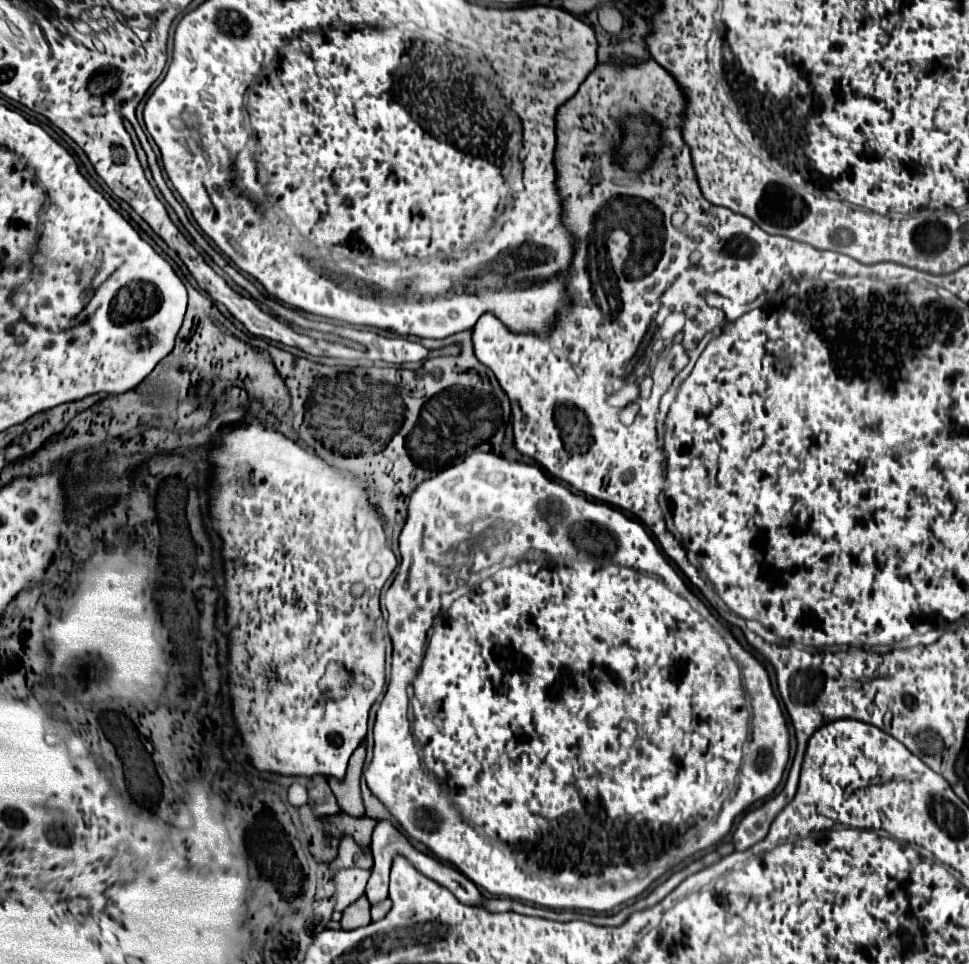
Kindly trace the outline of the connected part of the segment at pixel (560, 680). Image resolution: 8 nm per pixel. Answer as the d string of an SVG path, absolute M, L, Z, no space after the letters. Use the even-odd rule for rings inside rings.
M471 453L465 461L453 464L449 466L449 469L439 471L435 477L423 481L411 493L411 497L409 497L409 515L407 515L407 523L405 523L405 527L401 531L401 537L399 537L399 549L401 549L401 563L397 567L395 581L393 581L391 589L385 595L385 607L389 611L387 631L389 631L393 647L389 685L387 685L387 691L381 705L379 705L377 721L375 721L375 729L373 729L373 739L375 739L373 761L371 761L369 767L363 770L362 777L365 777L369 789L391 811L391 815L397 819L399 827L409 837L425 843L435 857L455 865L465 877L475 881L475 885L487 889L493 895L505 895L505 897L511 897L511 899L527 901L527 903L549 907L549 909L589 909L589 911L597 911L597 913L609 911L609 909L613 909L613 907L617 907L621 903L629 901L629 899L639 897L655 879L659 879L673 865L681 863L685 857L693 855L695 851L701 851L718 844L729 833L733 819L741 811L745 811L751 803L771 795L775 791L775 787L779 785L779 781L783 777L783 767L787 765L787 759L789 759L789 731L787 731L785 717L779 711L779 701L775 699L765 667L753 655L749 655L749 652L737 642L730 630L711 614L709 608L697 596L693 595L683 579L677 575L677 571L663 557L663 553L653 543L653 539L647 535L643 525L629 519L629 517L625 517L622 511L607 503L600 501L595 503L595 501L585 499L583 494L573 492L564 483L551 479L551 475L545 475L539 469L539 465L507 461L505 457L495 455L495 453ZM579 521L593 523L593 541L595 541L595 545L593 545L593 551L589 551L589 555L579 553L579 549L569 539L571 525L579 523ZM409 685L415 687L415 699L417 699L417 701L413 701L413 723L407 717L407 687ZM549 843L559 843L561 845L559 853L551 851L551 855L561 855L561 865L555 867L555 869L549 867L549 851L547 851Z

